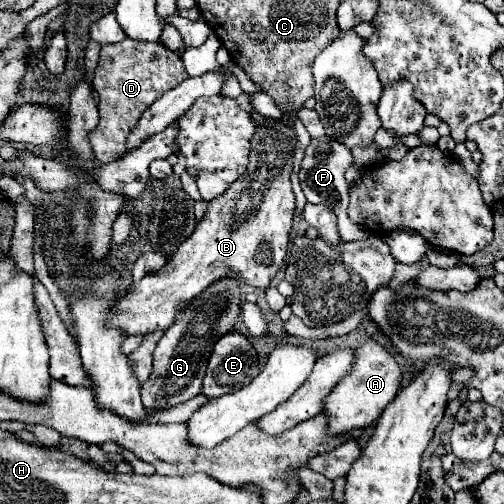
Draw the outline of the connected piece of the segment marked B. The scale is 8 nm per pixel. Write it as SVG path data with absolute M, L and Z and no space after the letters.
M262 118L256 126L256 132L252 136L252 150L250 150L250 164L246 172L218 198L208 202L208 210L202 216L202 220L196 224L194 234L178 244L178 250L170 256L172 260L162 268L158 274L150 274L142 278L140 282L134 282L128 290L128 296L124 296L118 302L120 314L110 318L112 326L122 328L126 334L148 334L154 330L166 330L172 326L186 302L190 302L194 296L198 296L212 280L224 278L224 276L236 276L238 280L266 290L270 280L280 270L280 264L286 258L286 250L290 244L290 230L292 230L292 216L294 216L294 192L290 184L292 176L292 160L296 150L296 130L288 122L288 118Z

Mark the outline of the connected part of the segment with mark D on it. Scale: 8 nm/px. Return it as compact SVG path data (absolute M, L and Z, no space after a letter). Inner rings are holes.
M126 38L118 44L104 44L94 72L94 90L100 96L100 122L88 134L94 160L100 164L118 160L126 152L126 138L138 124L144 110L184 78L188 78L188 74L184 72L180 56L168 50L162 42L138 42Z

